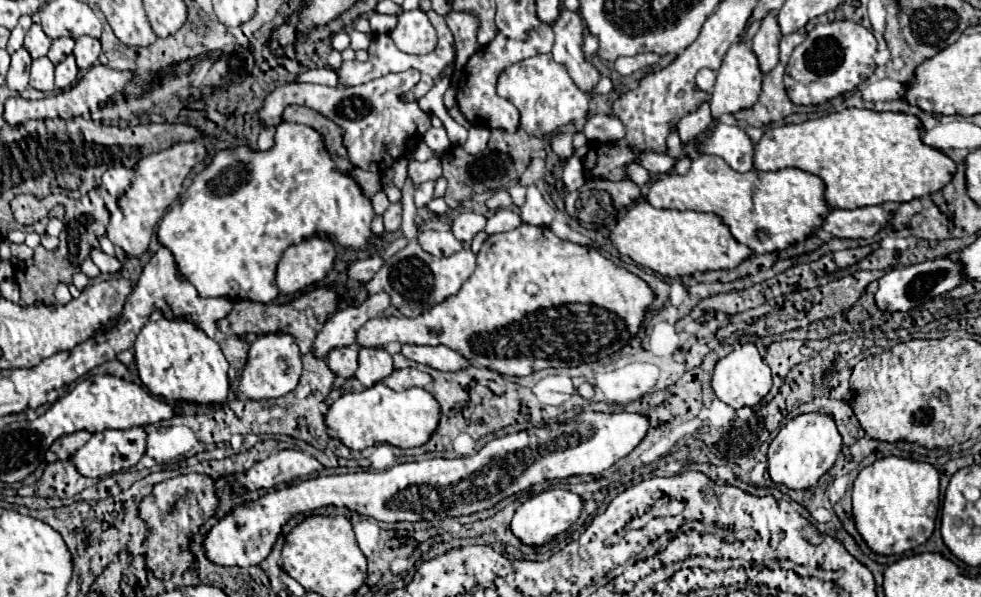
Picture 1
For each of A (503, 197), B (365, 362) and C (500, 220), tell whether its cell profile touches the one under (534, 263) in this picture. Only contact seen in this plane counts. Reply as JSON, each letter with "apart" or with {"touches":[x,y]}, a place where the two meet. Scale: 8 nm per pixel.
{"A":"apart","B":{"touches":[373,346]},"C":{"touches":[505,231]}}

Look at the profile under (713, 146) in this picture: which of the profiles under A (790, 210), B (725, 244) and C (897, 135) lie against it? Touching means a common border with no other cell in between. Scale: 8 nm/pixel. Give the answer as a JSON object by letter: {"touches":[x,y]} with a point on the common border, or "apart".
{"A":{"touches":[726,163]},"B":"apart","C":{"touches":[752,155]}}

